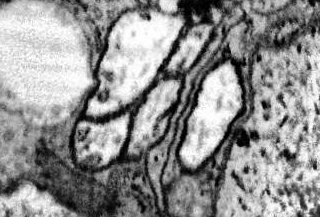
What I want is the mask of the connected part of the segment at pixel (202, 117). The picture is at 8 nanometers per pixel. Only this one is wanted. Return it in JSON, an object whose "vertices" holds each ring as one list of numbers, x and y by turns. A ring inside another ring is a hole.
{"vertices":[[227,58,205,74,201,88,197,92,197,102,187,118,187,130,179,146,179,160,183,170,195,172,203,166,203,162,207,162,215,154,219,144,225,140,231,122,243,112,243,108,245,108,245,100,243,100,243,84,241,84,239,68,231,58],[201,104,203,104,203,112,201,112]]}

